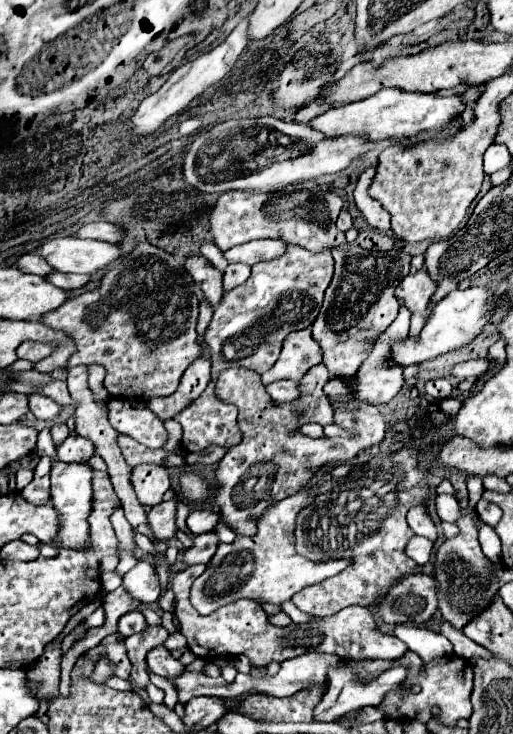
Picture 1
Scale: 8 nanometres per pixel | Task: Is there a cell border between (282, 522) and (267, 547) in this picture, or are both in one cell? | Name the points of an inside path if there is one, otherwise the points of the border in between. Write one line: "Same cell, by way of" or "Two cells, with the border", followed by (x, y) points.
Same cell, by way of (278, 536)

